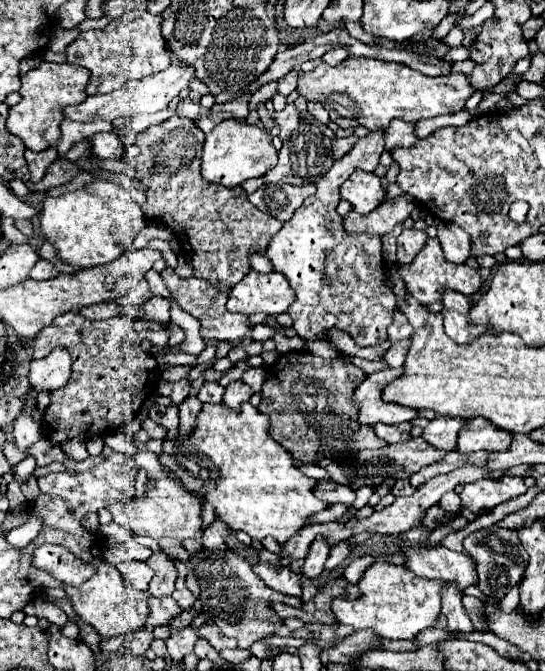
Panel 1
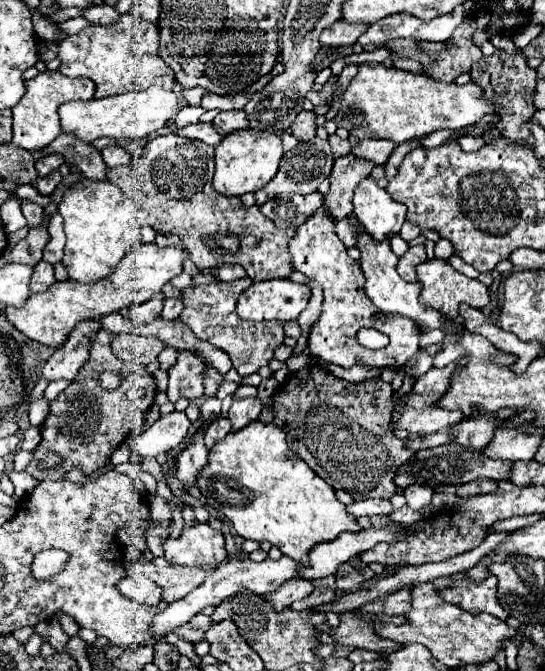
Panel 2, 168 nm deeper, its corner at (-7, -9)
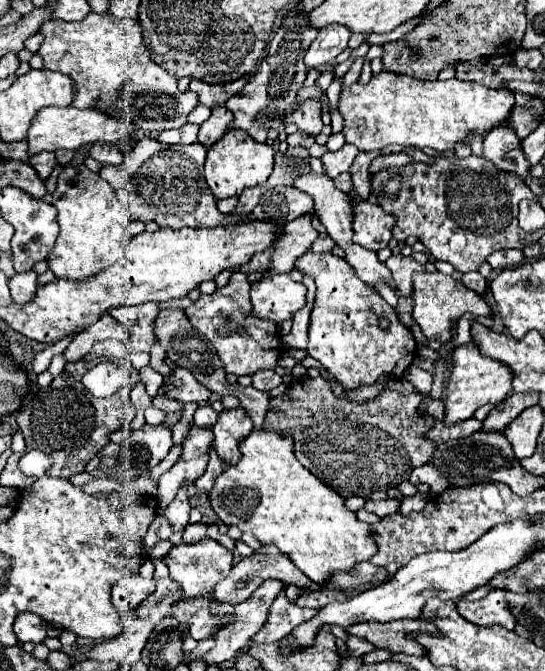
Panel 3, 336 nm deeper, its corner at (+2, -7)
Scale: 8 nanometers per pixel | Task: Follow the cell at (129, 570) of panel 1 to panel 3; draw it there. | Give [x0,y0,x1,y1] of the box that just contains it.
[112,575,156,613]

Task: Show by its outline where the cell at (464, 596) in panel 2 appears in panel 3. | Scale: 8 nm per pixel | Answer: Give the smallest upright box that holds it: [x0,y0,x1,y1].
[456,589,516,631]

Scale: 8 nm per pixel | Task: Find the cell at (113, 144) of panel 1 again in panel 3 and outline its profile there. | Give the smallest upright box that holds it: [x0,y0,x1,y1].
[90,143,124,165]

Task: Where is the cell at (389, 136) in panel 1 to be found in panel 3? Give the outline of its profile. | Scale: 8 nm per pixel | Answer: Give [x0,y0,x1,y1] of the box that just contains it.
[322,143,360,179]

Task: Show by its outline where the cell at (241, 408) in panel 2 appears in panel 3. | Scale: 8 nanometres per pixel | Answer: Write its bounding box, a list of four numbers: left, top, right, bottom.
[214,407,252,465]

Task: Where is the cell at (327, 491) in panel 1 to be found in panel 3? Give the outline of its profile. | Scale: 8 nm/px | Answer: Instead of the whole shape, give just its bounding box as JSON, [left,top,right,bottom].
[364,499,402,517]

